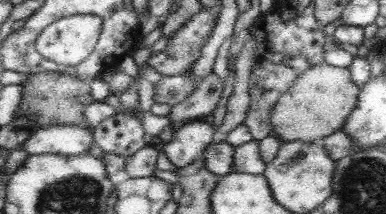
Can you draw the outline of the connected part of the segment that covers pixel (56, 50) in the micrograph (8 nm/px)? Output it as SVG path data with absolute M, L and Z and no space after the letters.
M67 16L42 31L38 36L38 52L55 63L76 66L94 52L101 34L102 18L99 16Z

